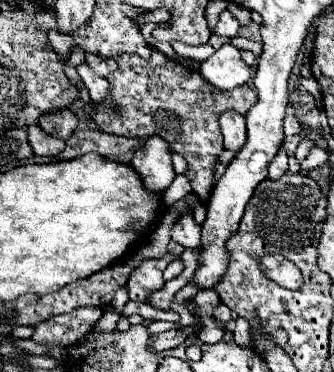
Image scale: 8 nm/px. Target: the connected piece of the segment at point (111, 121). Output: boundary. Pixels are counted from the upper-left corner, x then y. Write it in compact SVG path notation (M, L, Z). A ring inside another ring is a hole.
M152 48L150 60L144 60L138 54L120 54L116 56L116 62L118 68L108 76L110 96L94 106L92 120L102 132L114 136L140 140L160 136L170 144L170 150L186 158L188 170L184 174L192 184L192 192L202 204L206 204L214 186L214 168L218 164L216 152L224 150L218 116L224 110L246 114L258 100L256 90L244 84L230 92L210 92L210 88L202 84L198 70L186 68L184 64L164 56L158 48Z

